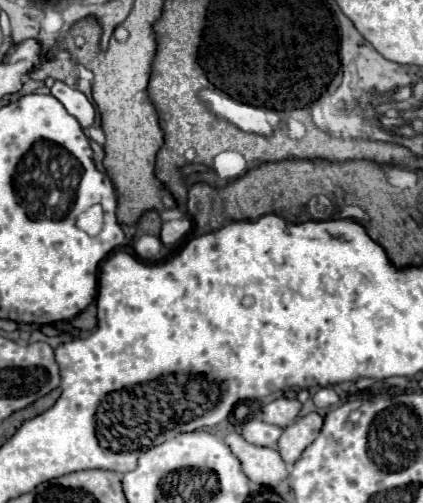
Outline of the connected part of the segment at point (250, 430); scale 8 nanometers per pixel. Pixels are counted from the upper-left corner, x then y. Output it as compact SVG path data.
M249 418L241 424L241 436L249 442L249 444L257 444L257 446L273 446L277 444L279 436L281 436L281 428L267 424L259 418Z

